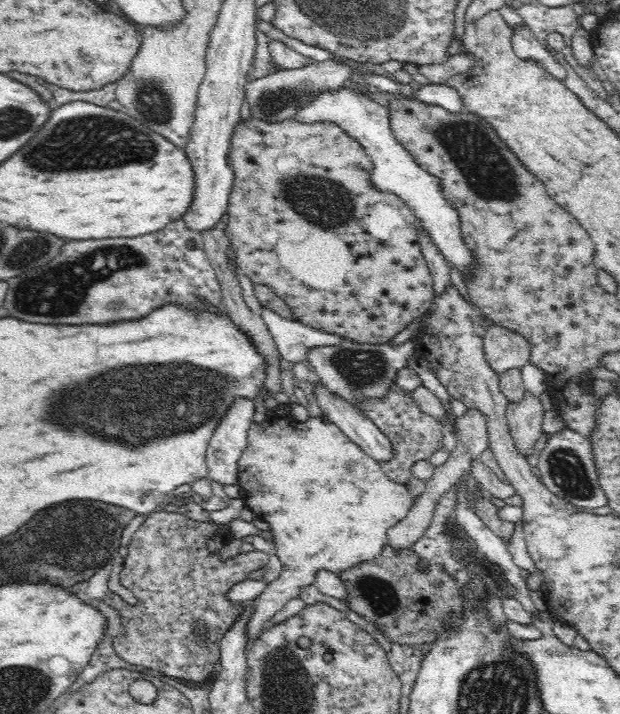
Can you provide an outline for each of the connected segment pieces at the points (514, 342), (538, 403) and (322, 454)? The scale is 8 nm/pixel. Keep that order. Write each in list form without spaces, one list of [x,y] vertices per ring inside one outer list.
[[[493,325],[484,336],[484,351],[492,369],[500,374],[528,366],[532,345],[524,335],[502,325]]]
[[[528,392],[520,402],[511,402],[508,406],[508,423],[510,433],[518,445],[521,454],[525,456],[535,455],[536,442],[544,434],[544,418],[546,418],[546,406],[539,396]]]
[[[286,417],[264,421],[258,423],[258,426],[264,428],[266,440],[264,486],[260,484],[254,490],[254,494],[248,492],[242,498],[247,508],[259,519],[268,522],[272,530],[278,534],[282,546],[277,555],[286,564],[286,572],[276,584],[267,586],[264,594],[249,602],[256,609],[252,622],[248,624],[248,635],[254,639],[270,630],[272,618],[284,610],[290,600],[300,598],[300,592],[314,584],[318,571],[326,569],[339,574],[346,569],[354,568],[356,564],[370,562],[382,556],[382,550],[388,545],[388,528],[394,528],[396,524],[400,524],[400,520],[406,520],[414,506],[414,496],[410,494],[408,487],[393,481],[380,462],[364,452],[328,419],[312,417],[310,421],[301,422]]]

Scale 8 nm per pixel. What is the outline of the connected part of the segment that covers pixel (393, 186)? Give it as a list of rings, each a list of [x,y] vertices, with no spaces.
[[[344,92],[340,96],[322,94],[316,102],[312,100],[308,106],[300,110],[298,121],[305,123],[336,123],[348,135],[352,135],[358,143],[364,145],[368,155],[374,161],[375,170],[370,180],[383,192],[390,192],[399,197],[403,203],[408,204],[418,218],[419,227],[427,230],[435,240],[440,251],[452,263],[452,268],[460,268],[467,278],[469,268],[473,265],[472,251],[463,240],[460,227],[460,217],[450,202],[446,201],[442,193],[441,182],[432,173],[426,173],[418,161],[409,153],[404,145],[396,138],[390,126],[389,109],[360,96],[354,92]]]

